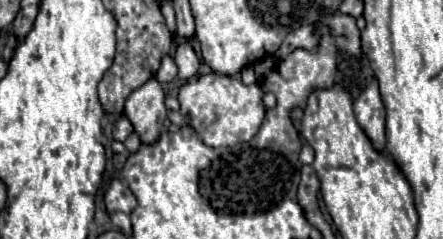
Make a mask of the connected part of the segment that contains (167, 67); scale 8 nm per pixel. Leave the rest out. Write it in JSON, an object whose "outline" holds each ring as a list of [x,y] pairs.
{"outline":[[[164,56],[162,62],[160,62],[160,68],[156,72],[156,80],[158,82],[170,82],[174,76],[176,76],[176,64],[172,60],[172,56]]]}

